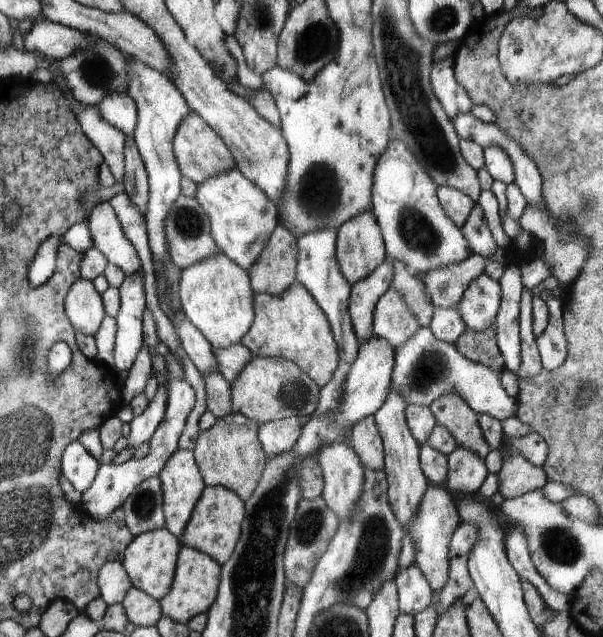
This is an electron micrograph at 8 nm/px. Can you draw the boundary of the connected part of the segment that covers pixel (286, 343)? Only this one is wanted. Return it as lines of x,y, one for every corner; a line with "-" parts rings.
297,280
279,294
254,296
254,319
240,343
252,352
253,357
290,360
320,387
325,385
327,378
337,368
337,345
327,317
309,291

